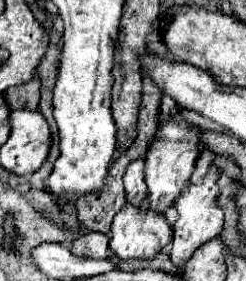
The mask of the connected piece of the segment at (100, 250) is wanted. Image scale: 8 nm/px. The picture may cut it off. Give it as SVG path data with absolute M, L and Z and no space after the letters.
M87 233L71 243L71 253L77 257L107 259L109 257L109 237L103 233Z

